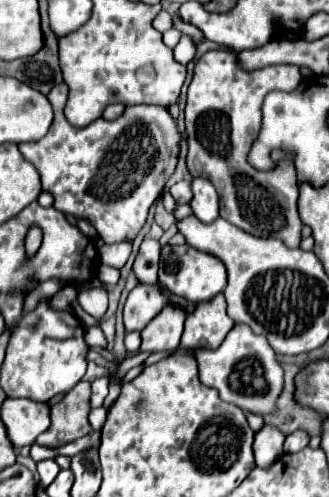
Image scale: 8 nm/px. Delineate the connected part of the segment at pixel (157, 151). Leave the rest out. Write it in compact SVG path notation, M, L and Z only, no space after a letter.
M67 85L53 87L47 99L55 113L49 133L39 141L21 143L19 151L41 175L43 191L55 197L53 207L87 219L105 243L135 239L179 161L181 131L169 109L131 105L115 121L99 117L87 127L73 127L63 115Z

